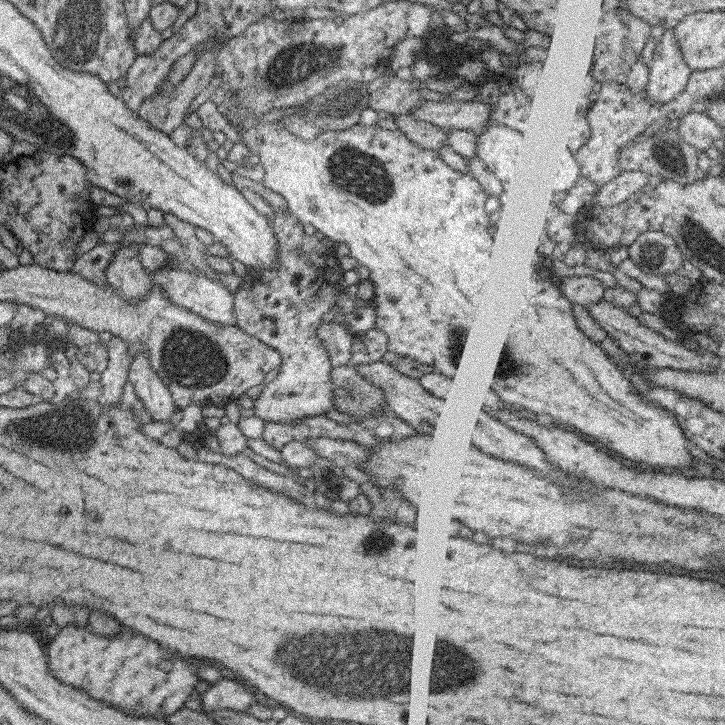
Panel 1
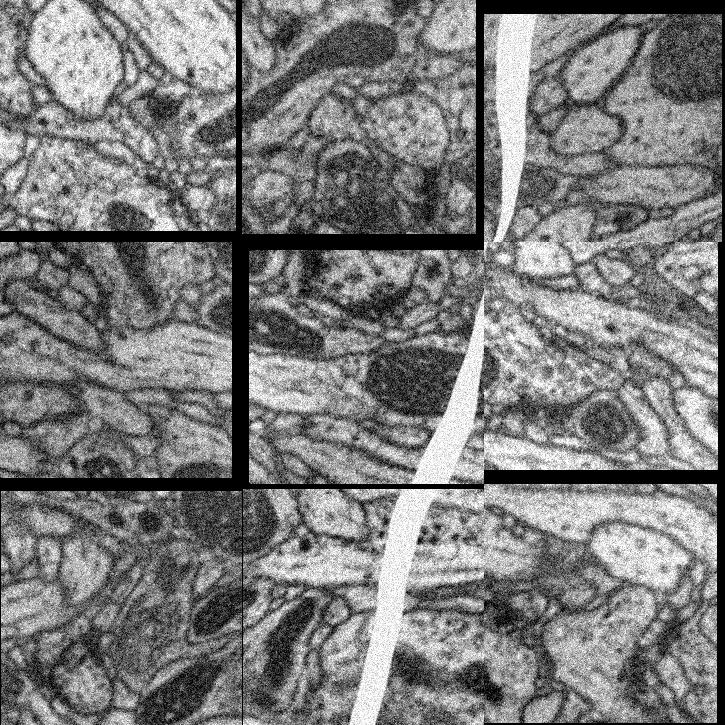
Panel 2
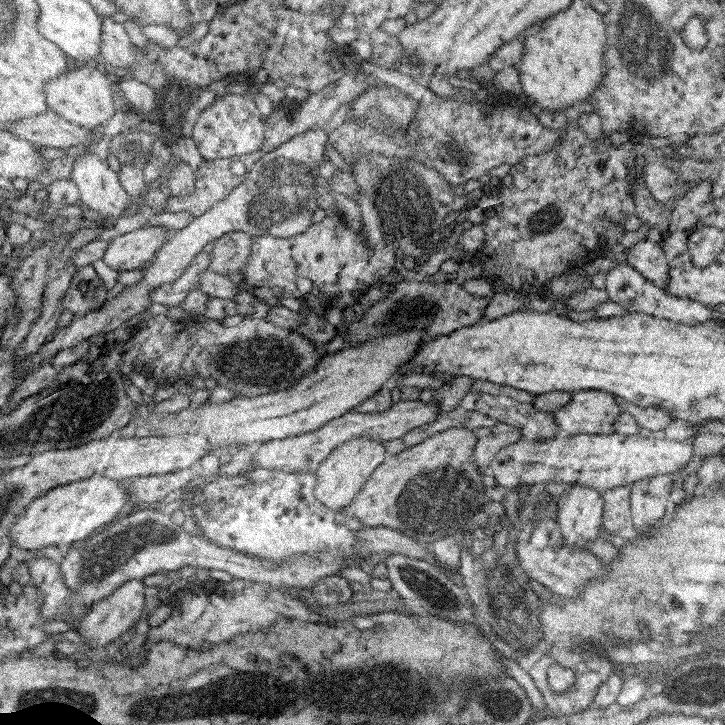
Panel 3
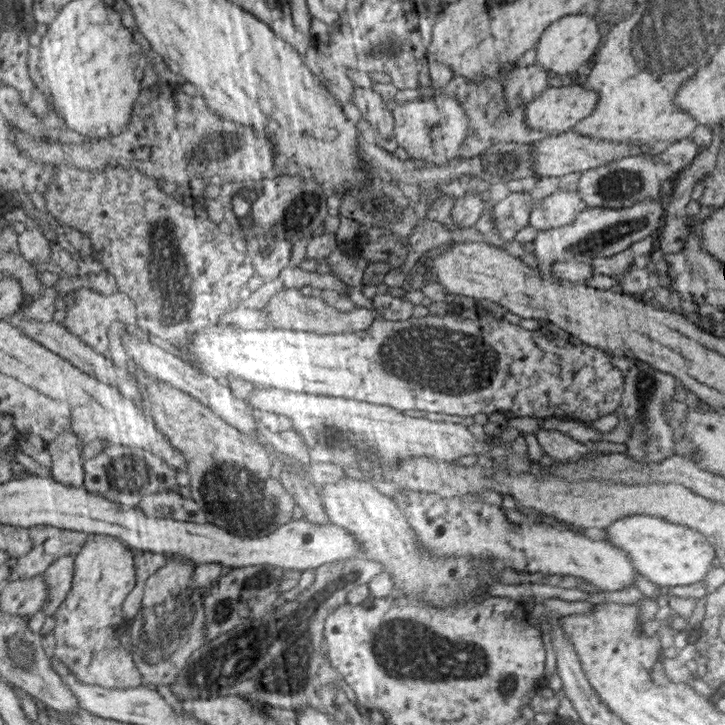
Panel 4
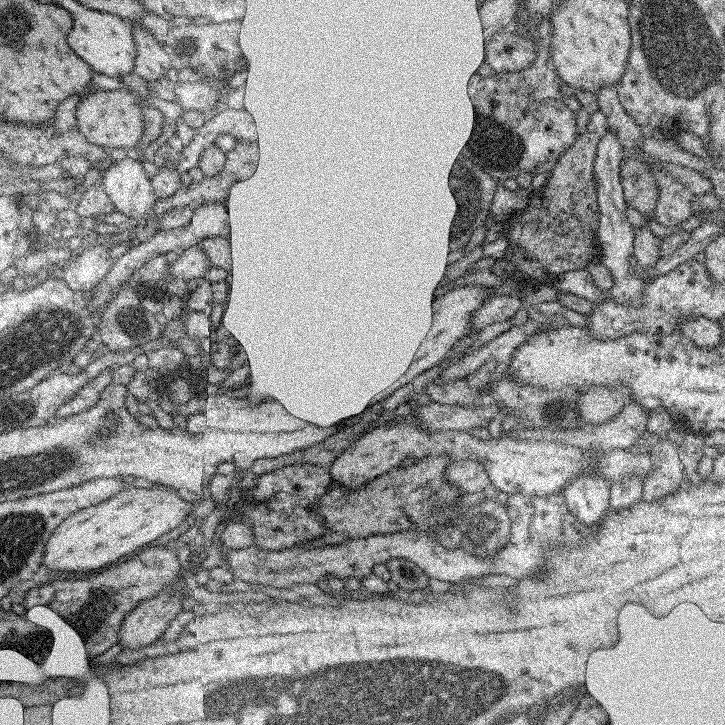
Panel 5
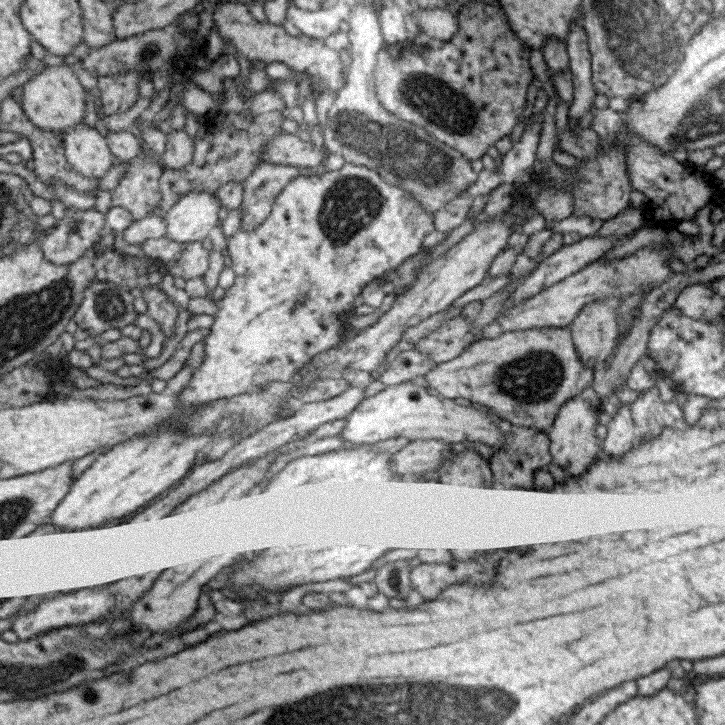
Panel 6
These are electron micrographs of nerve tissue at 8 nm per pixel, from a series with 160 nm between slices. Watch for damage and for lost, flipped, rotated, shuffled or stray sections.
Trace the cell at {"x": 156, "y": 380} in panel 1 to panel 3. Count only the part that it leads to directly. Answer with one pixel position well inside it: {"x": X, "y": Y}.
{"x": 578, "y": 508}

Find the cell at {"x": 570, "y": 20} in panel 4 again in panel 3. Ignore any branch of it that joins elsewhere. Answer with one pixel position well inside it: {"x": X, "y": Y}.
{"x": 68, "y": 20}

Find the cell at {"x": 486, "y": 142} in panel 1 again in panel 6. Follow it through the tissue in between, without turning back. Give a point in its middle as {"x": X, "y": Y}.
{"x": 192, "y": 217}

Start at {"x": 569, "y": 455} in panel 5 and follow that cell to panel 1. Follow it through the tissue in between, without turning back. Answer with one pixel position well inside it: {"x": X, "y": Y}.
{"x": 283, "y": 306}

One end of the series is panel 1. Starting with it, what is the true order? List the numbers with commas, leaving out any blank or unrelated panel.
1, 6, 5, 3, 2, 4

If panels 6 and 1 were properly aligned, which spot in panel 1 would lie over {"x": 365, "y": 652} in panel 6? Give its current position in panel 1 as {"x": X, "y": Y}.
{"x": 379, "y": 588}

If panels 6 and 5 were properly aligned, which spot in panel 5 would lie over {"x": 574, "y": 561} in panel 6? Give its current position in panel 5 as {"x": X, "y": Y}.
{"x": 576, "y": 546}

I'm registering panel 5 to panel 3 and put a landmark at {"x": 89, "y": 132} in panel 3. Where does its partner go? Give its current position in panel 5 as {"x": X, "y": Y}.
{"x": 133, "y": 159}

